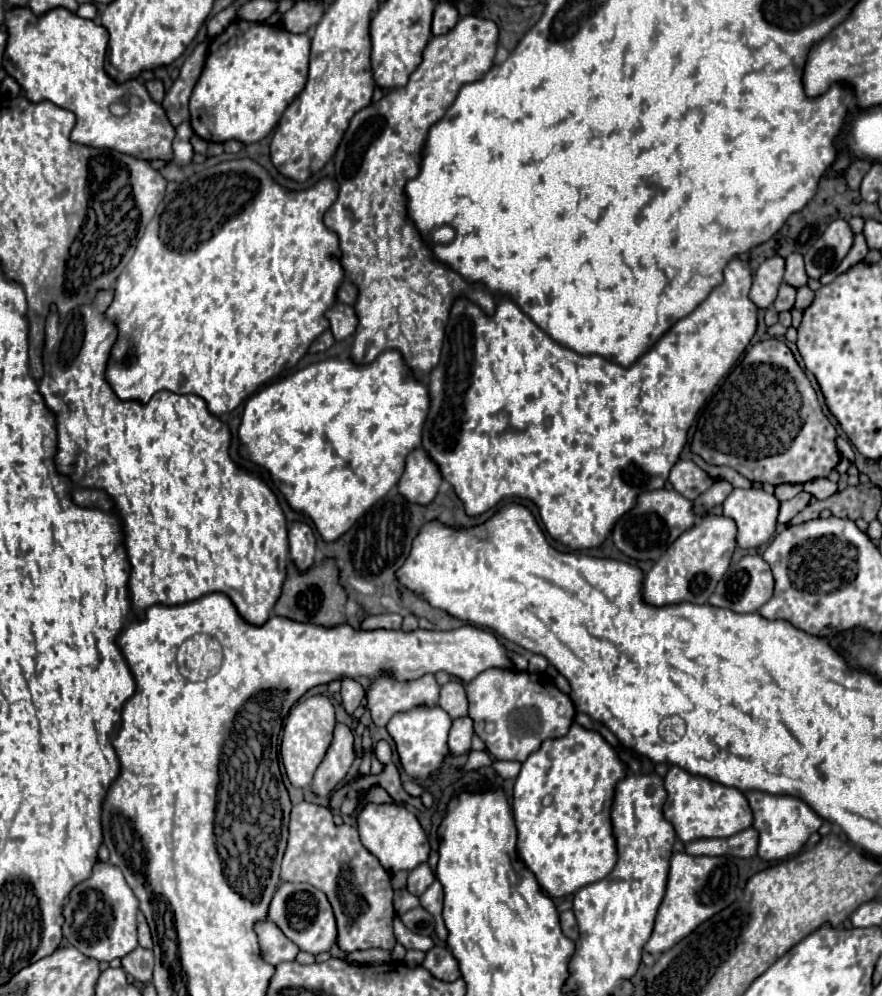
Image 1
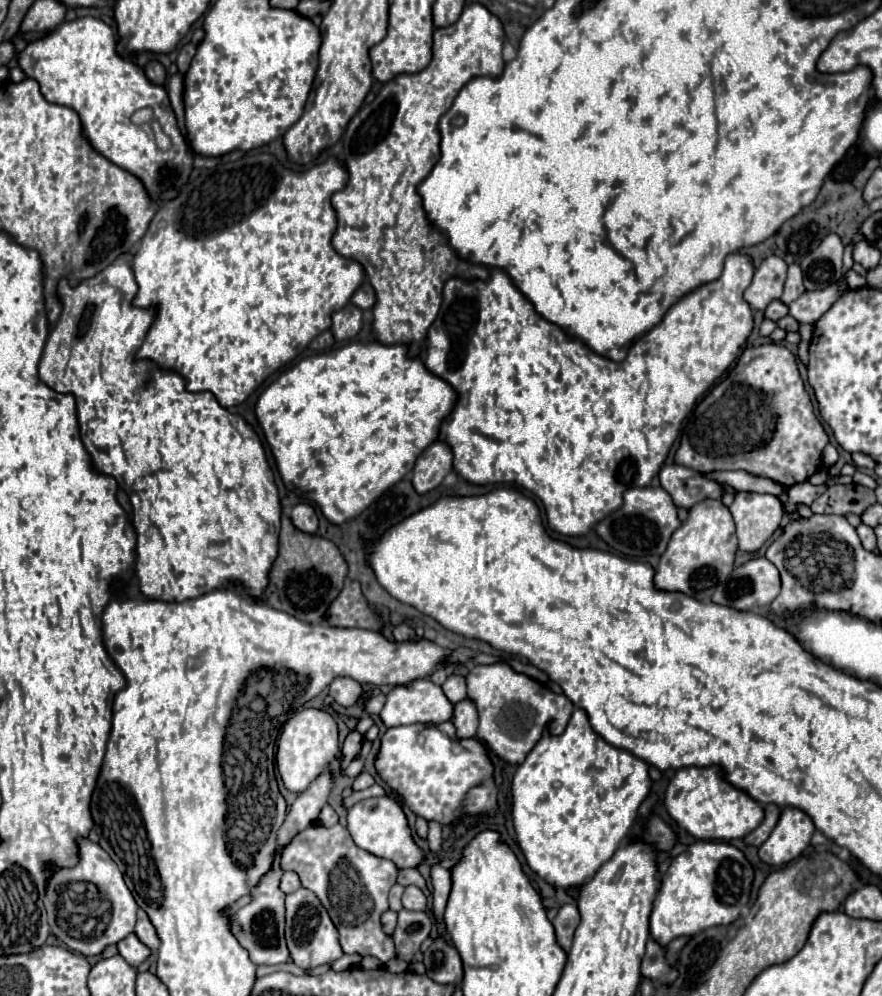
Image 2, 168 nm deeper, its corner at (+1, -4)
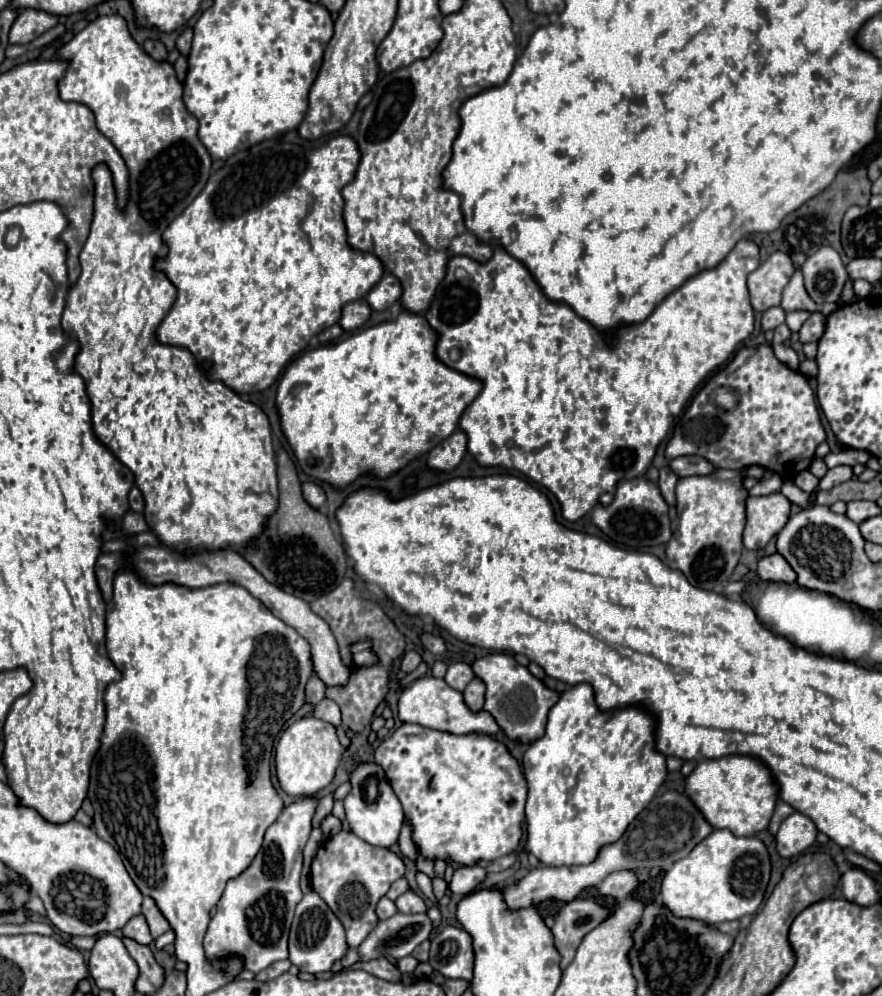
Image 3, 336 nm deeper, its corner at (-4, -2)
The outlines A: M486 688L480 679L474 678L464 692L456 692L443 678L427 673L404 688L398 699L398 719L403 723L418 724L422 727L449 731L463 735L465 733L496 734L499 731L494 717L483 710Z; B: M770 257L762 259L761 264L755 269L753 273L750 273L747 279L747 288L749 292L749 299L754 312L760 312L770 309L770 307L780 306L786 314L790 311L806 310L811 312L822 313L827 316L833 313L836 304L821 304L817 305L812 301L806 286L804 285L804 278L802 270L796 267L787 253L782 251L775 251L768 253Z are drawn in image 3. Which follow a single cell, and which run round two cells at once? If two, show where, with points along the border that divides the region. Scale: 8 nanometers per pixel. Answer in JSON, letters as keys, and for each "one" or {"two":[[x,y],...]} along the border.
{"A":{"two":[[462,692],[463,702],[471,710],[474,712],[483,710]]},"B":{"two":[[796,267],[782,290],[780,305]]}}

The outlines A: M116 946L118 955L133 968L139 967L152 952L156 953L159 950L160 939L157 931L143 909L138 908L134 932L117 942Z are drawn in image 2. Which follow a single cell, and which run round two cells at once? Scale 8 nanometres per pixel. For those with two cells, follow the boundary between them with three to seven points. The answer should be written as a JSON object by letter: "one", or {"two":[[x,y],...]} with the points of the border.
{"A":{"two":[[134,931],[134,934],[152,951]]}}

